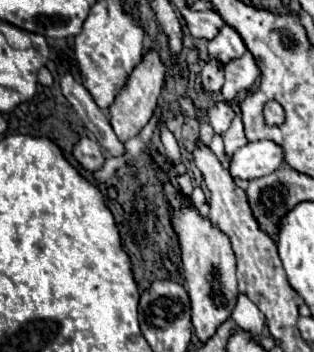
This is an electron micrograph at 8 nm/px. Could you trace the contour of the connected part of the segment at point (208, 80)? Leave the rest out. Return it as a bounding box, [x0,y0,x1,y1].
[202,62,224,92]

